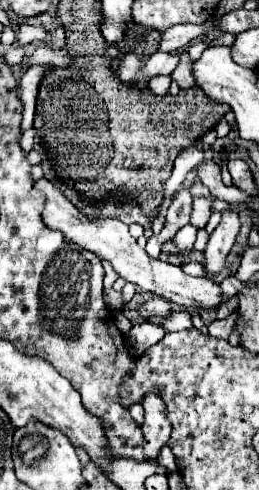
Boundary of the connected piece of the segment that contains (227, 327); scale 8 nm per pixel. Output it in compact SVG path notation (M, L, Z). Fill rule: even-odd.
M224 319L222 323L210 323L208 325L208 331L212 337L218 337L218 339L228 339L230 337L230 331L232 331L232 319Z

